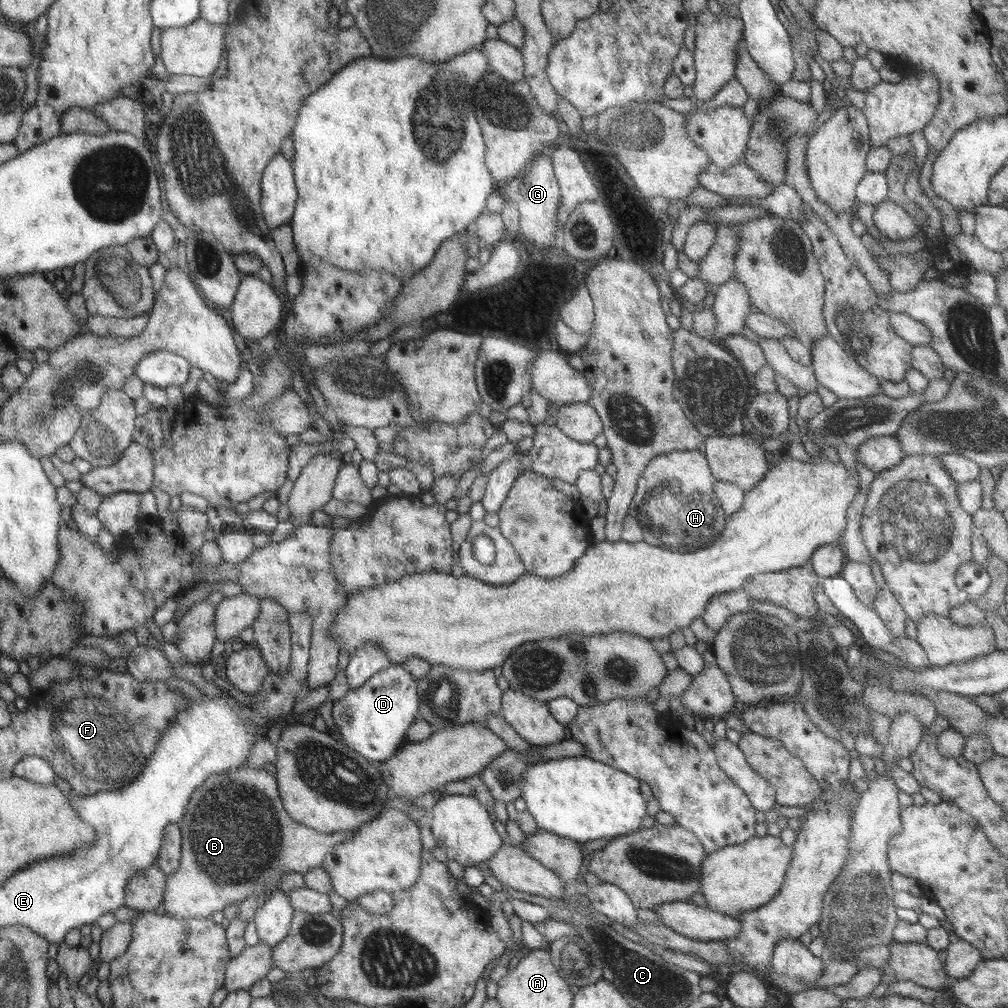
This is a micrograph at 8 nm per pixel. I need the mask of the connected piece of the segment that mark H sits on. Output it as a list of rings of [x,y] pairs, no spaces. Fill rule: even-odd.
[[[701,450],[672,451],[652,458],[639,478],[630,516],[641,525],[643,540],[678,552],[710,546],[727,525],[729,514],[716,501],[715,483],[707,455]]]

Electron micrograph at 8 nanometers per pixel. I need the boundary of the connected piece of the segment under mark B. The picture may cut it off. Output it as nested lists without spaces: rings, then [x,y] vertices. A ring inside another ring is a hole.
[[[248,764],[231,772],[208,777],[192,796],[187,814],[179,825],[183,834],[182,863],[174,874],[167,876],[162,903],[166,915],[181,919],[210,919],[214,912],[220,912],[230,904],[241,903],[252,894],[269,895],[278,890],[278,884],[286,874],[294,872],[304,876],[310,870],[322,866],[336,845],[355,834],[352,830],[322,834],[296,822],[280,798],[275,775],[269,774],[265,767],[254,769]]]

